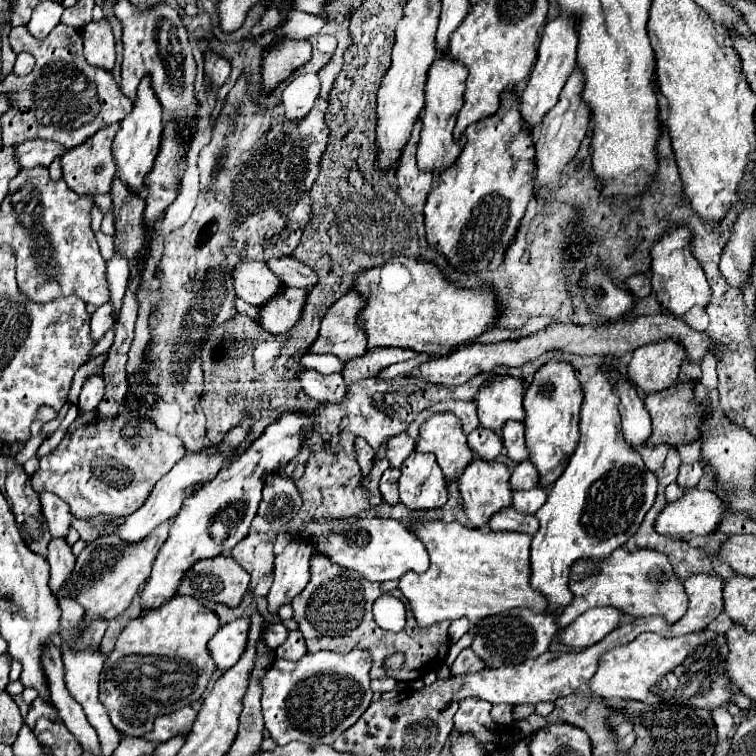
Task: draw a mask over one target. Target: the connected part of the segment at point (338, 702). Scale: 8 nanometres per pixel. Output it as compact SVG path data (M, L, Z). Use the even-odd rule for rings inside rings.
M322 650L306 654L296 662L274 660L262 680L262 714L272 740L280 746L292 740L306 744L332 744L344 730L358 722L372 702L368 676L370 662L372 658L366 650L352 650L348 654Z

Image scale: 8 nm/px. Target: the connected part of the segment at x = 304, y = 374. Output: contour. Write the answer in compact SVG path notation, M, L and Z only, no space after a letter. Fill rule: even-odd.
M302 368L302 372L298 372L298 382L302 390L318 402L340 402L346 392L340 374L320 374L314 368Z

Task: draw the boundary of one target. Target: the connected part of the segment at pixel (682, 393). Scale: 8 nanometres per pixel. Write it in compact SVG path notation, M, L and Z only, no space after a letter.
M692 382L686 384L674 384L668 390L650 394L644 400L644 406L648 414L652 416L652 434L646 440L646 446L658 446L658 444L668 444L668 446L682 446L682 444L692 444L700 438L700 408L692 404Z

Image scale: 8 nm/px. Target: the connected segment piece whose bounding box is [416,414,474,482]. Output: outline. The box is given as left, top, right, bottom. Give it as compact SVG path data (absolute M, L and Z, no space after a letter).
M434 414L432 418L428 418L420 428L416 450L432 452L438 458L448 482L458 480L474 458L460 428L460 420L452 414Z

